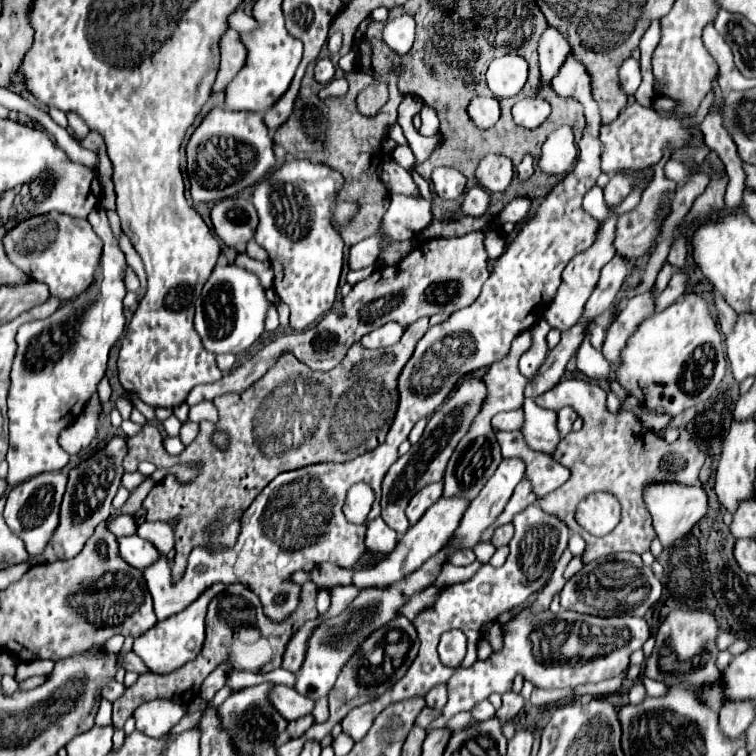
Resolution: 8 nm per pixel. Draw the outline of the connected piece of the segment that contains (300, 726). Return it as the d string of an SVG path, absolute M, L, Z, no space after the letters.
M309 713L307 717L299 717L299 719L295 719L295 721L291 721L289 723L289 729L285 729L277 739L275 739L275 747L279 747L279 745L283 745L283 743L287 743L289 739L295 739L295 737L301 737L311 725L315 723L315 719L313 719L313 715Z

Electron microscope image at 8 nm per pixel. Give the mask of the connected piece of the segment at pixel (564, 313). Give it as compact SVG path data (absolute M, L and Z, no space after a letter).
M604 221L601 224L598 233L599 236L597 236L595 243L587 249L587 251L575 255L575 257L567 263L567 267L565 267L565 271L563 271L563 283L561 283L561 287L559 287L553 303L551 303L551 305L547 307L547 311L545 311L545 319L547 319L547 323L549 323L551 327L555 327L555 329L559 329L559 331L565 331L565 329L569 329L571 325L575 325L575 323L579 321L579 317L583 315L585 303L587 303L589 295L593 293L593 289L595 289L595 285L597 285L599 281L601 267L606 265L616 254L613 245L616 224L617 221Z

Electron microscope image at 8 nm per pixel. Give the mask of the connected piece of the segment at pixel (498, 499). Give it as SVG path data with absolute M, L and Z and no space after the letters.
M519 457L503 459L503 461L499 463L499 467L495 469L495 473L489 477L487 485L481 489L479 497L475 497L475 501L471 501L471 505L469 505L469 509L465 511L465 515L463 515L463 519L461 519L461 525L457 527L457 531L455 531L455 535L451 537L449 545L451 545L453 541L457 541L457 537L459 537L459 541L457 541L455 551L457 551L457 549L463 549L463 547L473 547L473 545L477 545L477 543L479 543L479 535L481 535L481 533L495 521L495 517L503 511L505 503L509 501L513 489L517 487L517 483L519 483L521 479L523 479L523 461L519 461Z

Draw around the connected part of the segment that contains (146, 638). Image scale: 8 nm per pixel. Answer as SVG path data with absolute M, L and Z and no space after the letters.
M217 583L217 585L211 585L207 591L203 591L199 595L197 601L193 601L187 609L183 609L181 613L177 613L175 617L169 617L167 621L159 621L151 627L151 631L143 633L143 637L137 637L135 639L135 645L133 645L133 651L137 657L141 657L141 661L147 665L147 669L151 673L159 673L159 675L165 675L165 673L171 673L173 669L193 661L197 657L197 653L201 651L203 647L203 639L205 639L205 615L207 615L207 605L211 603L211 599L215 595L219 595L227 585L223 583Z

